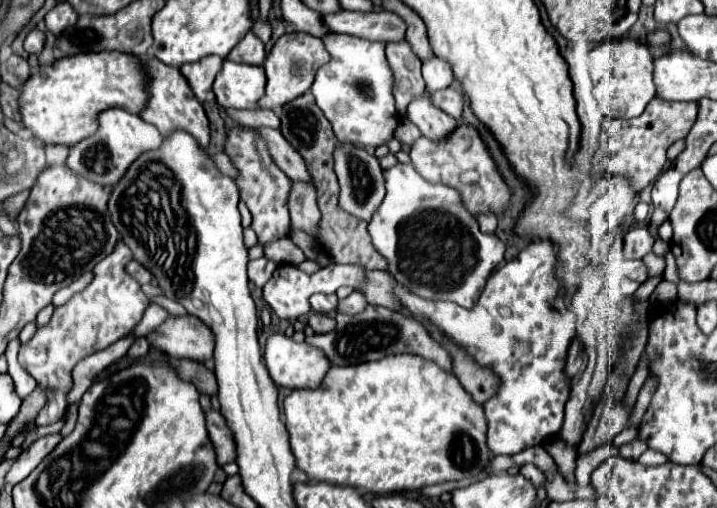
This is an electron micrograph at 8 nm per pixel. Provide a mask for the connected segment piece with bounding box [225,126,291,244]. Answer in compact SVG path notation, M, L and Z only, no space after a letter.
M235 128L227 134L227 144L225 144L225 152L231 156L231 160L235 162L235 166L239 168L241 176L235 180L237 186L239 186L239 192L241 192L241 200L247 204L247 208L251 210L253 214L253 228L259 236L259 244L267 244L271 240L277 240L277 238L283 238L287 236L287 230L289 230L289 212L287 212L287 196L289 196L289 190L291 190L291 180L285 172L281 172L275 164L273 164L273 158L269 156L269 150L265 146L265 142L251 130L251 128Z

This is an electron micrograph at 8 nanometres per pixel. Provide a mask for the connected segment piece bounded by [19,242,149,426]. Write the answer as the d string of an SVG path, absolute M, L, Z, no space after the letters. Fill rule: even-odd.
M119 242L115 250L95 266L93 282L83 292L75 294L69 302L55 308L49 324L37 328L33 338L21 346L19 364L37 380L39 386L49 388L49 400L35 420L37 426L55 424L61 416L65 416L65 394L73 386L73 366L81 358L99 352L127 336L143 318L143 312L149 306L149 298L141 292L141 286L125 272L125 264L131 258L131 250Z

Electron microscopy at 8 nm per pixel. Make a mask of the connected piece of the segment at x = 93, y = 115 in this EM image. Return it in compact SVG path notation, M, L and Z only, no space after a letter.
M89 52L79 56L65 56L49 66L41 66L35 74L31 74L27 84L23 84L21 88L21 96L19 96L21 124L33 134L35 140L43 144L73 146L97 130L97 114L101 110L121 108L131 114L137 114L147 104L145 76L139 66L141 64L135 56L121 52Z

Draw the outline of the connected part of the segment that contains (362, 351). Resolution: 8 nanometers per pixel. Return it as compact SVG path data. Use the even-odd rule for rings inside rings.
M371 304L361 314L355 314L355 316L337 314L335 320L337 320L335 330L327 334L313 334L307 338L307 344L323 350L333 366L351 366L351 364L381 360L383 354L389 352L389 354L415 354L425 360L433 360L443 370L453 374L449 352L445 348L439 348L435 338L429 332L425 332L427 328L421 322L407 318L401 312Z

